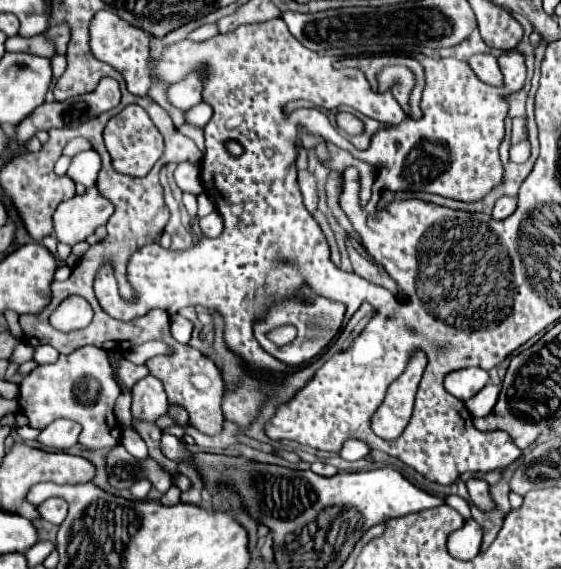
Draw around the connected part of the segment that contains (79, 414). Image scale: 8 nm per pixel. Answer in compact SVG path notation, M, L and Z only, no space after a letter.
M83 346L55 364L37 366L19 384L19 406L29 418L29 426L43 430L53 420L67 418L81 424L79 444L85 448L113 448L121 442L121 426L113 414L115 400L121 386L113 378L113 368L107 362L105 350L97 346Z

